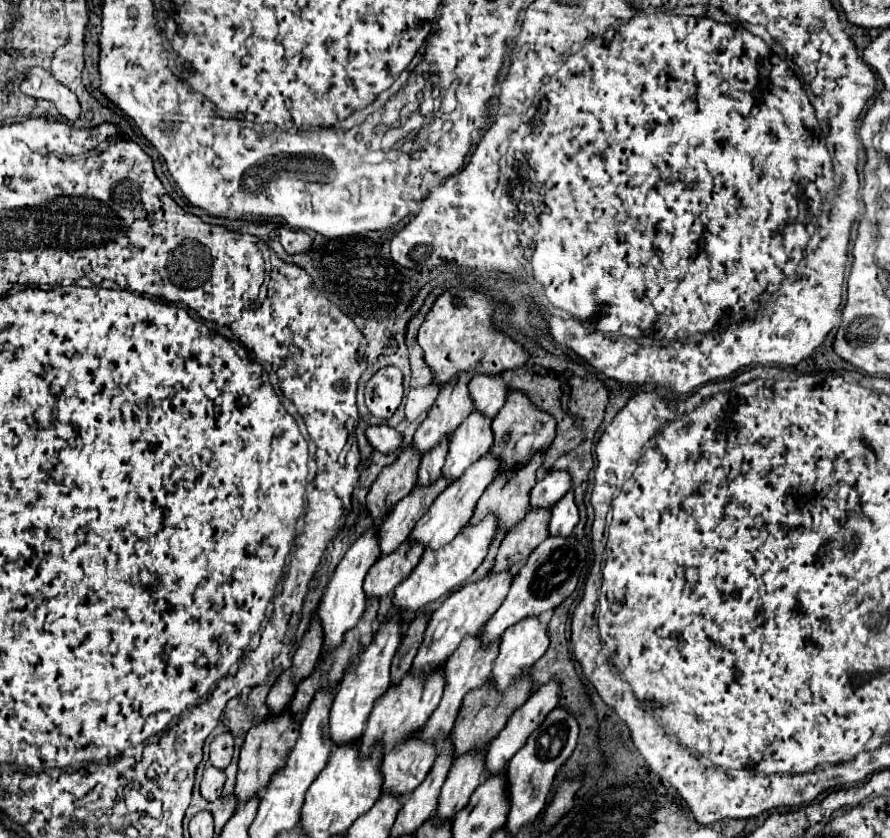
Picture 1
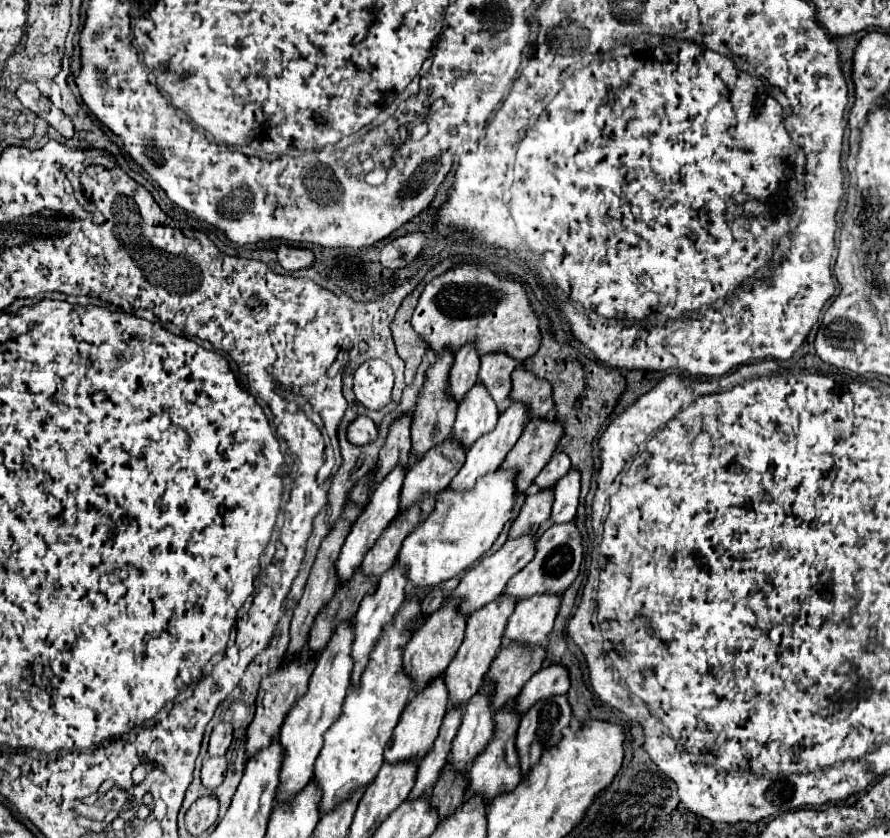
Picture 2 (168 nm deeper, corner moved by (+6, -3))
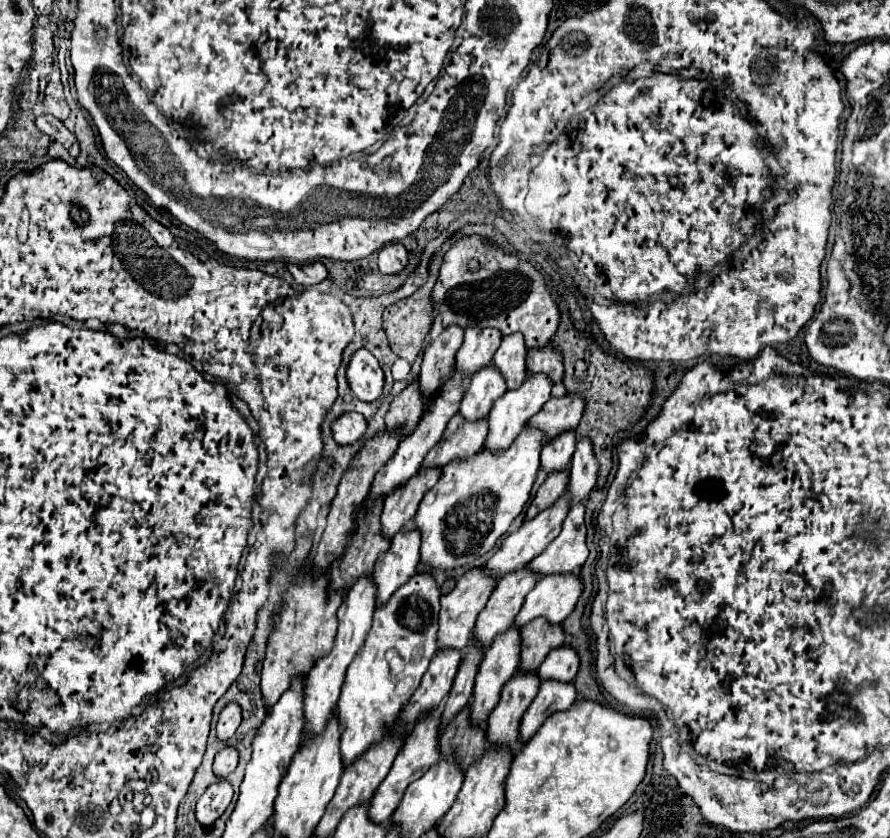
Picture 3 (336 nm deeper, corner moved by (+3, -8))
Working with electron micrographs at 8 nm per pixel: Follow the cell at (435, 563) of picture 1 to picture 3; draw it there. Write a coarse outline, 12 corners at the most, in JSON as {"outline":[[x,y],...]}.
{"outline":[[543,434],[445,466],[415,514],[421,562],[493,550],[529,500]]}

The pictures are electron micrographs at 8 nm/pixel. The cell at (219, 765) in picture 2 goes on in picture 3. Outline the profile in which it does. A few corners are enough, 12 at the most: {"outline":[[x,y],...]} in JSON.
{"outline":[[223,748],[213,762],[217,778],[227,778],[239,762],[235,748]]}

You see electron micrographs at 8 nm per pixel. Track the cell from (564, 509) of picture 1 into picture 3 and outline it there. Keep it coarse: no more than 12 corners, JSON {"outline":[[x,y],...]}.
{"outline":[[581,440],[569,468],[571,506],[597,482],[599,464],[591,442]]}

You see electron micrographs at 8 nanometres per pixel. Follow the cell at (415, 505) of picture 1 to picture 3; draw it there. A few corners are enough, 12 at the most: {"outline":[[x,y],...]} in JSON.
{"outline":[[449,420],[421,470],[467,460],[483,448],[487,420]]}

